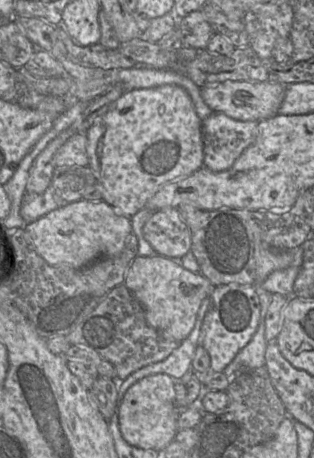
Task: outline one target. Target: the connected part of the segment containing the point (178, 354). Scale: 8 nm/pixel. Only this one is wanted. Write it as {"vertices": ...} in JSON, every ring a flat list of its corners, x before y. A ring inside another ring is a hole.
{"vertices":[[210,296,205,298,199,308,194,328,186,339,180,342,177,347,163,361,147,365,132,374,126,379,119,381,118,386,118,406,122,401,126,391,140,379,157,374,164,373,171,376,175,380,181,380,189,371,192,370,192,360,194,358,196,347,199,345,199,337,201,326,210,306]]}

